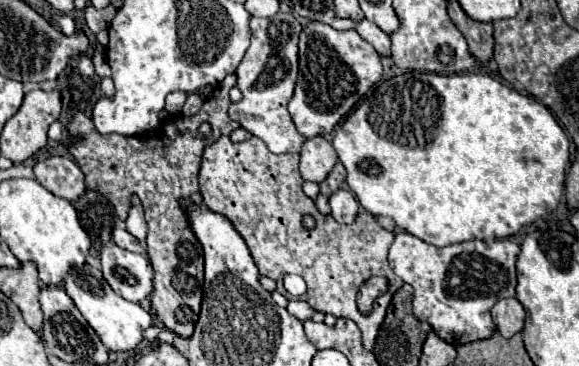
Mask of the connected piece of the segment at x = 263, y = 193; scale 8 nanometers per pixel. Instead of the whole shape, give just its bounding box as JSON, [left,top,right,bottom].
[200,136,402,350]

